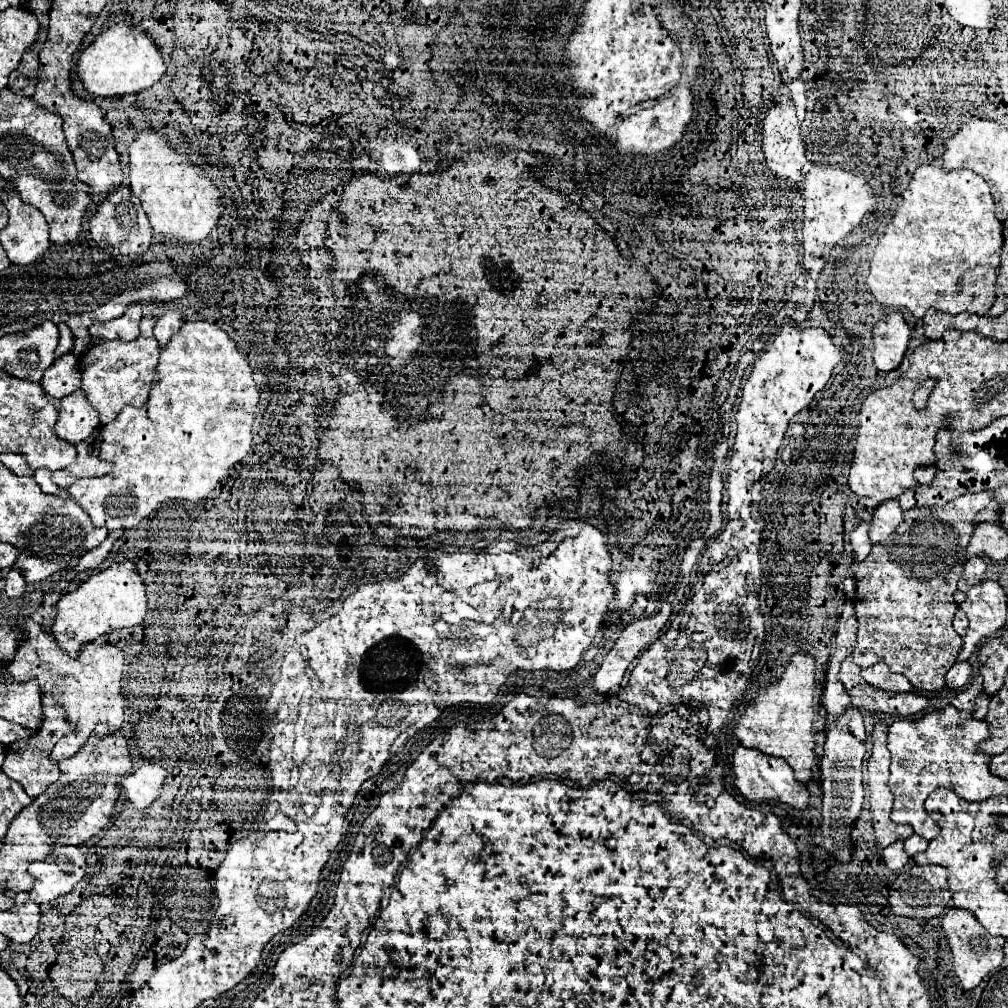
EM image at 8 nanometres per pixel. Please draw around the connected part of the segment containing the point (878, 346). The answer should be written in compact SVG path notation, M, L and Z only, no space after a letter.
M889 312L873 328L875 366L883 372L895 370L907 352L909 340L911 340L911 328L905 322L903 314L901 312Z

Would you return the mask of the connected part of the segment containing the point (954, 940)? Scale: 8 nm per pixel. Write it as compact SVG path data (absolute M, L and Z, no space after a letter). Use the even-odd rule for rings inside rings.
M947 908L943 918L941 918L941 926L943 926L945 934L947 934L947 942L949 942L951 952L953 952L955 974L961 980L965 990L977 988L979 982L1005 960L1005 952L1003 952L1005 938L997 938L997 936L989 934L969 910Z

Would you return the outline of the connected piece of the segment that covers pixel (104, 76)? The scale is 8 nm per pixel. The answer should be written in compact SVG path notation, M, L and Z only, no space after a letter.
M127 22L115 24L95 36L77 60L77 76L85 90L93 96L123 96L137 94L153 86L165 74L165 62L151 38L135 38L133 26Z

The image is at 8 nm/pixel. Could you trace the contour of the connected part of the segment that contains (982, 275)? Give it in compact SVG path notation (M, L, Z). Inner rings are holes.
M921 166L921 170L915 170L911 178L905 198L901 198L899 204L897 200L885 204L879 226L881 234L873 236L869 250L871 266L865 266L869 270L869 290L879 304L903 306L913 312L915 318L923 318L929 308L949 314L971 312L987 316L995 302L995 280L1003 234L1001 222L995 218L993 196L981 176L971 170L953 170L947 174L937 166Z

